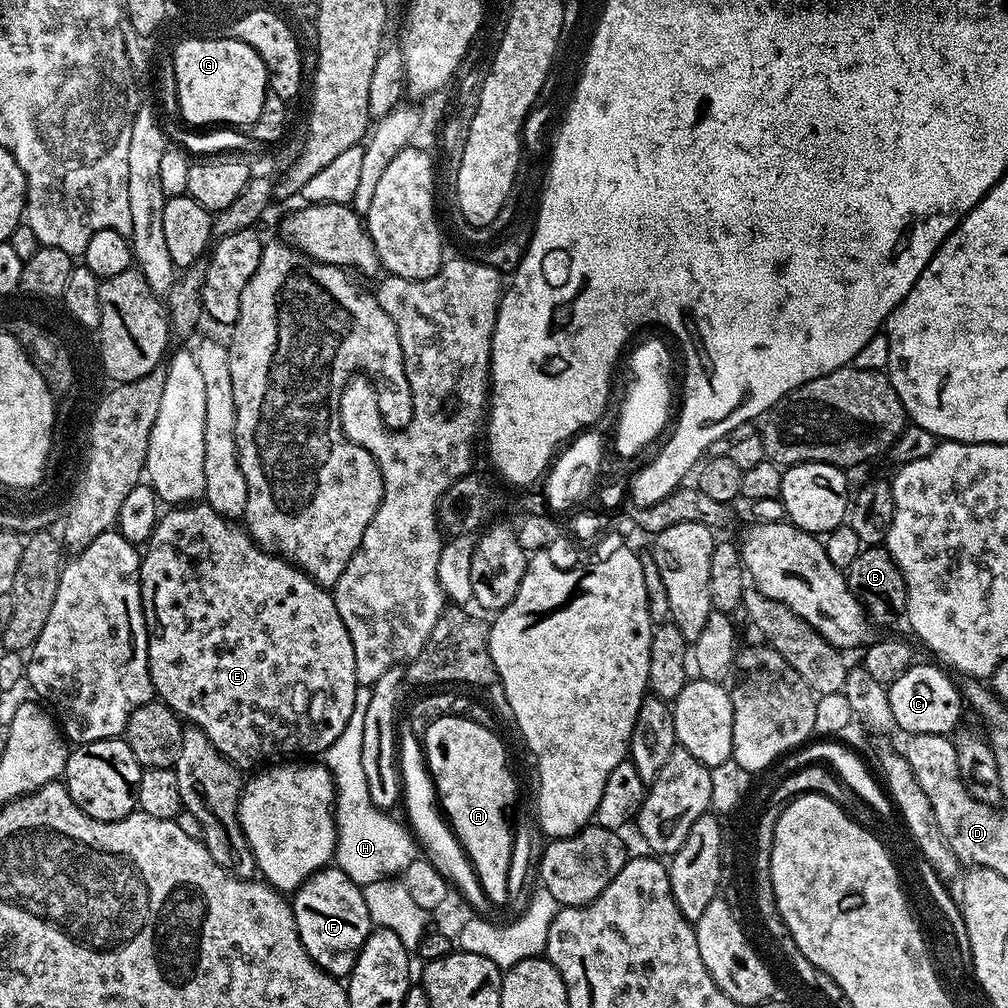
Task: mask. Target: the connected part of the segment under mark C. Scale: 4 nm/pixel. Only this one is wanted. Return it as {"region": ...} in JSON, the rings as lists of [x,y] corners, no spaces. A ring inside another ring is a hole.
{"region":[[[916,662],[893,684],[887,685],[890,710],[894,713],[894,722],[899,731],[908,732],[907,734],[912,736],[918,734],[948,736],[956,731],[961,723],[960,715],[966,712],[966,701],[958,684],[956,688],[955,682],[947,676],[949,673],[943,667],[940,668]]]}

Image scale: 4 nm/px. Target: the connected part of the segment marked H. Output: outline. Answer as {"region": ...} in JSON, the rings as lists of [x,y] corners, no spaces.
{"region":[[[357,687],[354,714],[350,714],[346,730],[338,734],[336,741],[322,756],[323,763],[332,771],[332,781],[336,784],[334,864],[361,886],[403,874],[406,866],[410,866],[410,862],[418,856],[418,844],[413,833],[403,823],[400,825],[385,809],[374,806],[370,798],[370,786],[366,784],[366,773],[362,771],[362,722],[366,722],[366,705],[369,702],[369,689]]]}

